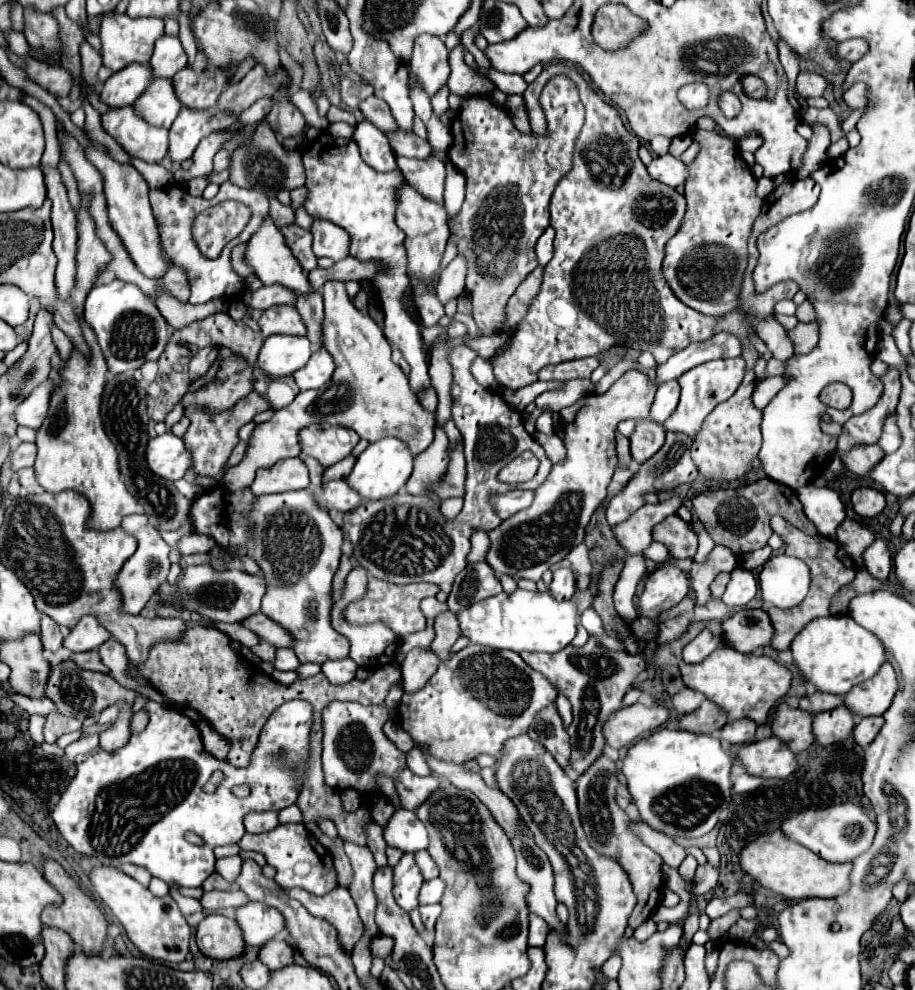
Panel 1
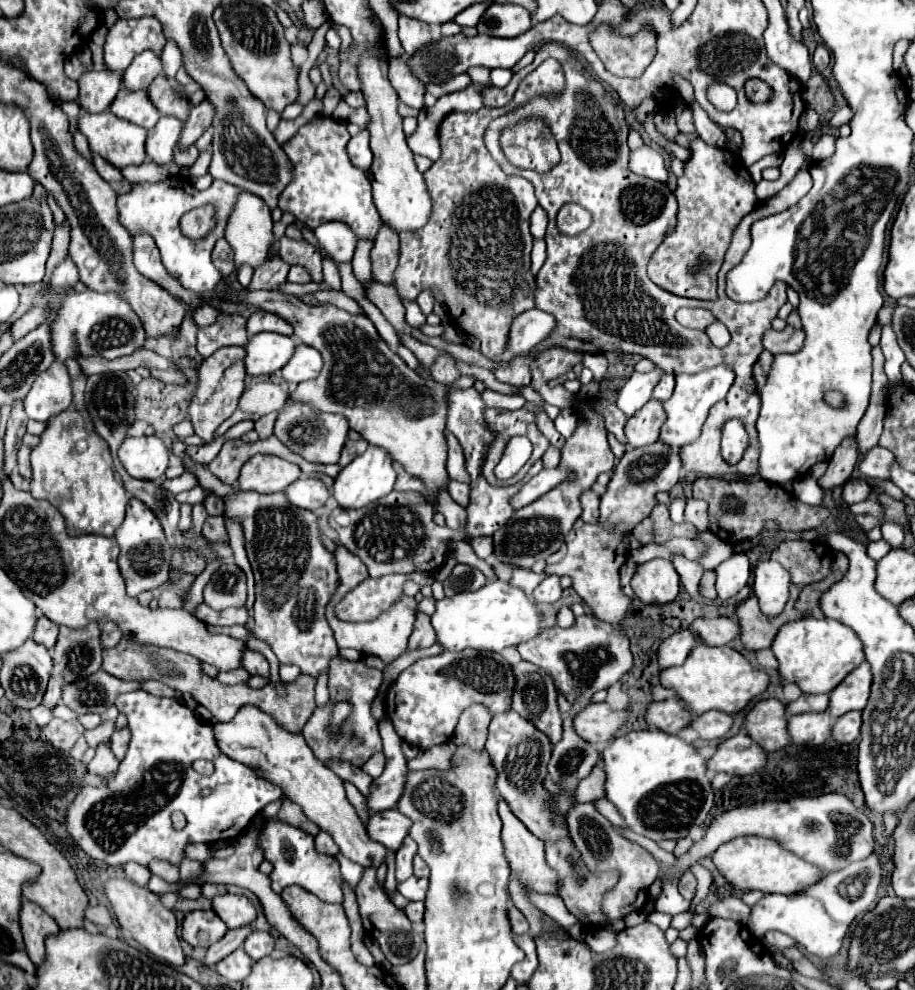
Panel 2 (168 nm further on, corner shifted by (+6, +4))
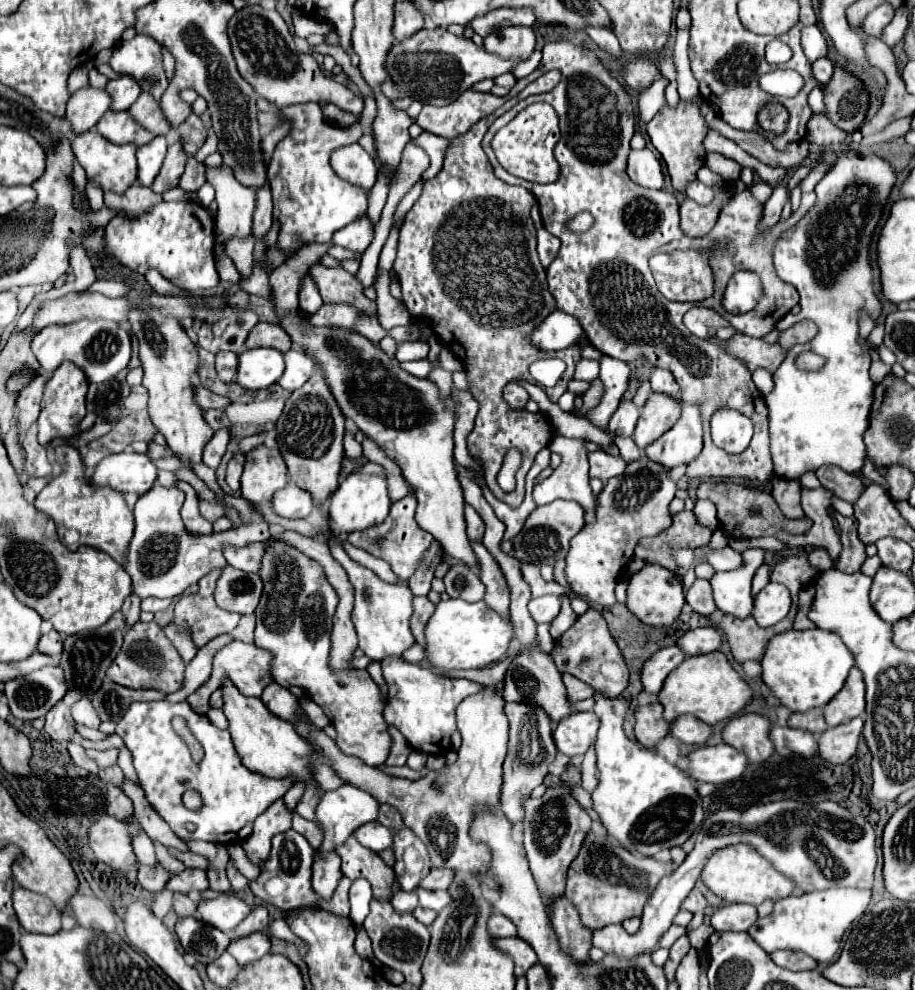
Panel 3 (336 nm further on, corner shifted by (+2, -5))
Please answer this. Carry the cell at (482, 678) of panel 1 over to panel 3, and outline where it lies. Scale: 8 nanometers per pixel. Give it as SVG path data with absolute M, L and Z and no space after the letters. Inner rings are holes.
M387 657L381 661L383 679L389 687L389 703L383 711L387 725L397 727L411 747L421 749L429 755L447 755L451 749L449 737L457 729L455 709L465 699L465 695L477 693L479 683L461 677L441 677L429 669L407 663L401 657Z

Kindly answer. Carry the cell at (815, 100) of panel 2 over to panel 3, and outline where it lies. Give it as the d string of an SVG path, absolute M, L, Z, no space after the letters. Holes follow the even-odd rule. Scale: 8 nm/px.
M835 65L831 81L825 85L827 117L843 131L853 133L865 121L869 111L869 93L855 75Z

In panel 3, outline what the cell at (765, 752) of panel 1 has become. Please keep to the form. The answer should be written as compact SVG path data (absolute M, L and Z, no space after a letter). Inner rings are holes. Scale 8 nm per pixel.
M723 743L713 747L699 747L687 755L687 761L687 773L693 781L715 785L741 777L747 767L745 755Z

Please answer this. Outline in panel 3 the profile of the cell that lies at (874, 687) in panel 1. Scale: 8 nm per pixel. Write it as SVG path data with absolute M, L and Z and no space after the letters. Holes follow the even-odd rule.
M851 669L845 681L845 687L823 707L823 715L829 727L837 727L841 723L859 717L865 711L865 683L859 669Z

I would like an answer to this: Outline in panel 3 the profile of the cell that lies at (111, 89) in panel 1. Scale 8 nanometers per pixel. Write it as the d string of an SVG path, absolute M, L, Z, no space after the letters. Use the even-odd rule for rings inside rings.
M85 87L71 95L67 101L67 113L65 119L71 123L71 129L75 135L81 135L97 125L101 115L109 111L111 99L103 89Z

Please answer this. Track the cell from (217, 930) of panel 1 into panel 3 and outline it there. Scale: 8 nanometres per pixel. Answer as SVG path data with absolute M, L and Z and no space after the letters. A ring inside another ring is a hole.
M195 917L179 919L175 925L175 933L185 953L193 955L195 961L201 961L205 965L217 959L231 943L231 939L223 931Z

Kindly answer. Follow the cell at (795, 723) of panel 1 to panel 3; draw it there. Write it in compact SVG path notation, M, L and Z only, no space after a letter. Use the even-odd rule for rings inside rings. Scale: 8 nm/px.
M741 715L733 717L723 727L723 743L745 753L749 763L763 763L773 753L773 743L769 741L769 721L763 715Z

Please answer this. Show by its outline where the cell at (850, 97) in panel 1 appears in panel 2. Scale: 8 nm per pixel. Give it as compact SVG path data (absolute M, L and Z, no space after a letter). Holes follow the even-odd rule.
M841 106L841 108L837 108L837 112L833 114L833 118L831 118L831 124L833 124L835 128L839 128L839 126L843 126L843 124L849 124L851 116L853 116L851 108L849 108L849 106Z

